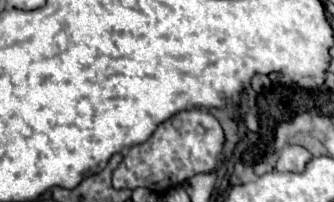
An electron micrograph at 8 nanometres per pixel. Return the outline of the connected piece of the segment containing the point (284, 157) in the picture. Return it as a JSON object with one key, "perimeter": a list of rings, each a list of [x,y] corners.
{"perimeter":[[[284,146],[278,150],[276,170],[278,172],[302,172],[306,168],[306,162],[310,160],[310,152],[302,146]]]}

